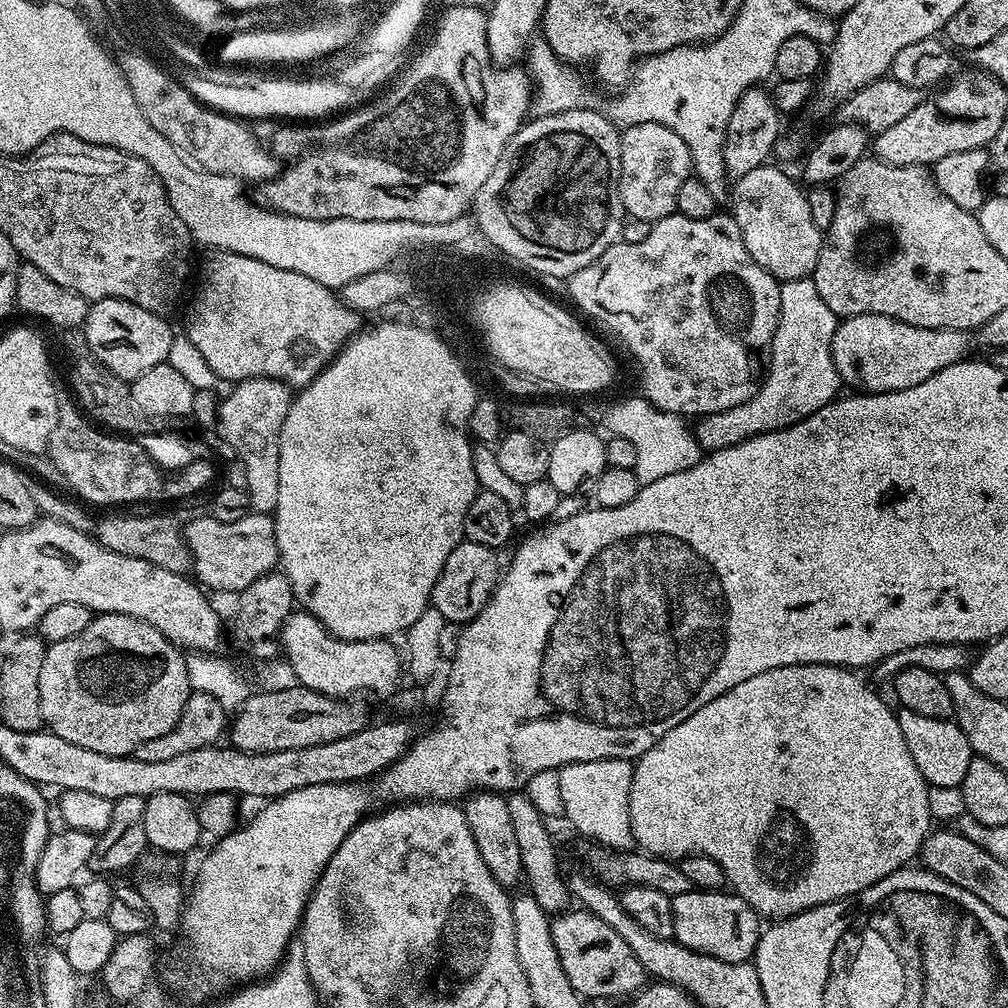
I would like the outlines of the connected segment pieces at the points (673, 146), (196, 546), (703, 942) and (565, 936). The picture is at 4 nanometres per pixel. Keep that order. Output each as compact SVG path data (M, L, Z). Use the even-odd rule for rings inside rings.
M642 122L620 132L620 197L624 211L633 220L655 222L673 215L677 211L676 199L682 184L693 175L690 150L674 130L658 126L658 122Z
M252 512L238 522L218 522L210 514L183 525L184 541L192 555L192 572L205 589L239 594L254 578L262 578L280 564L276 522L269 513Z
M693 890L672 897L672 936L682 946L722 962L751 961L760 941L761 917L740 896L728 890Z
M569 910L561 912L552 920L552 933L554 934L554 947L558 949L558 958L562 962L562 970L566 970L566 978L570 978L570 986L574 986L577 996L628 996L635 997L636 993L646 984L646 973L642 962L634 958L634 950L626 946L626 942L602 918L587 910Z

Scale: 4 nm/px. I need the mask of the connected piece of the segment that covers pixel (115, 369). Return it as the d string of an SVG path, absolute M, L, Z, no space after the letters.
M122 298L97 300L88 309L88 316L82 325L84 341L90 346L92 355L106 370L110 370L125 382L137 380L146 370L165 363L170 354L174 329L158 312L142 310L134 302Z

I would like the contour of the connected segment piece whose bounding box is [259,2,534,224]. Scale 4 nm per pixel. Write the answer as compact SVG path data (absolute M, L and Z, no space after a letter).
M460 2L456 8L440 17L442 17L440 25L437 26L432 41L421 50L420 57L409 66L408 73L381 100L376 100L373 104L364 104L361 108L353 107L327 122L304 122L299 125L301 128L280 128L273 134L271 151L286 163L271 180L261 187L264 189L261 190L259 199L267 207L287 216L315 220L358 218L359 220L409 220L419 224L450 222L454 218L465 215L473 207L478 190L482 190L482 182L486 182L486 178L490 178L491 172L494 171L494 166L498 166L498 158L502 158L502 150L506 142L510 142L510 138L514 138L521 124L525 123L532 106L534 89L532 78L523 67L497 66L494 63L486 38L488 18L485 9L472 8L467 2Z

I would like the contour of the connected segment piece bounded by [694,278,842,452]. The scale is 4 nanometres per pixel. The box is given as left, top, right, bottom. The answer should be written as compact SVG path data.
M811 278L803 280L785 280L780 286L780 313L778 314L776 333L773 336L770 359L766 364L766 375L756 393L748 401L733 409L722 410L699 417L694 431L701 449L717 452L719 448L734 446L758 434L773 432L791 424L797 424L802 418L817 412L822 406L837 399L842 388L840 375L832 361L832 335L836 329L838 317L822 302L822 294L814 286Z

